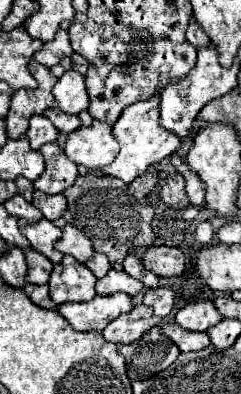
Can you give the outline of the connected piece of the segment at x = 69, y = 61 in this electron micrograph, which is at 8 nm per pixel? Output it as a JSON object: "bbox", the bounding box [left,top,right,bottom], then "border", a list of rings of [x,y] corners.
{"bbox":[61,54,89,74],"border":[[[71,54],[71,56],[67,56],[65,60],[61,60],[61,66],[63,66],[65,70],[77,70],[77,72],[85,74],[89,64],[87,64],[87,60],[85,60],[83,56],[79,56],[79,54]]]}

